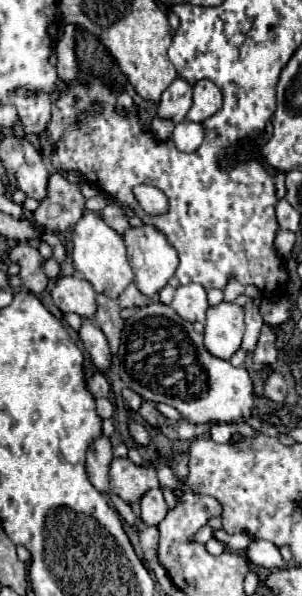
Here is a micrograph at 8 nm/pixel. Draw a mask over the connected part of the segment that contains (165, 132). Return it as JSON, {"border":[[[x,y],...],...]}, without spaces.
{"border":[[[155,114],[153,116],[153,122],[151,122],[151,132],[159,138],[159,140],[167,140],[175,130],[175,122],[173,120],[159,120],[159,116]]]}

